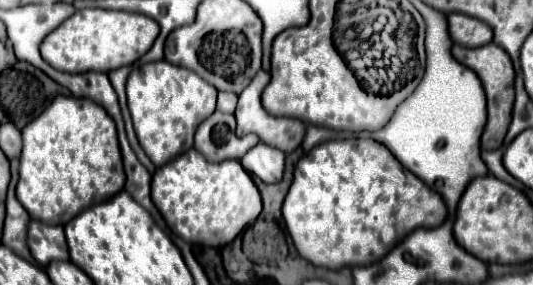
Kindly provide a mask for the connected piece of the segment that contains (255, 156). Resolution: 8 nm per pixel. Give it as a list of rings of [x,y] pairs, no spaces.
[[[257,143],[239,161],[249,173],[257,175],[263,183],[277,183],[283,177],[285,153],[271,145]]]

